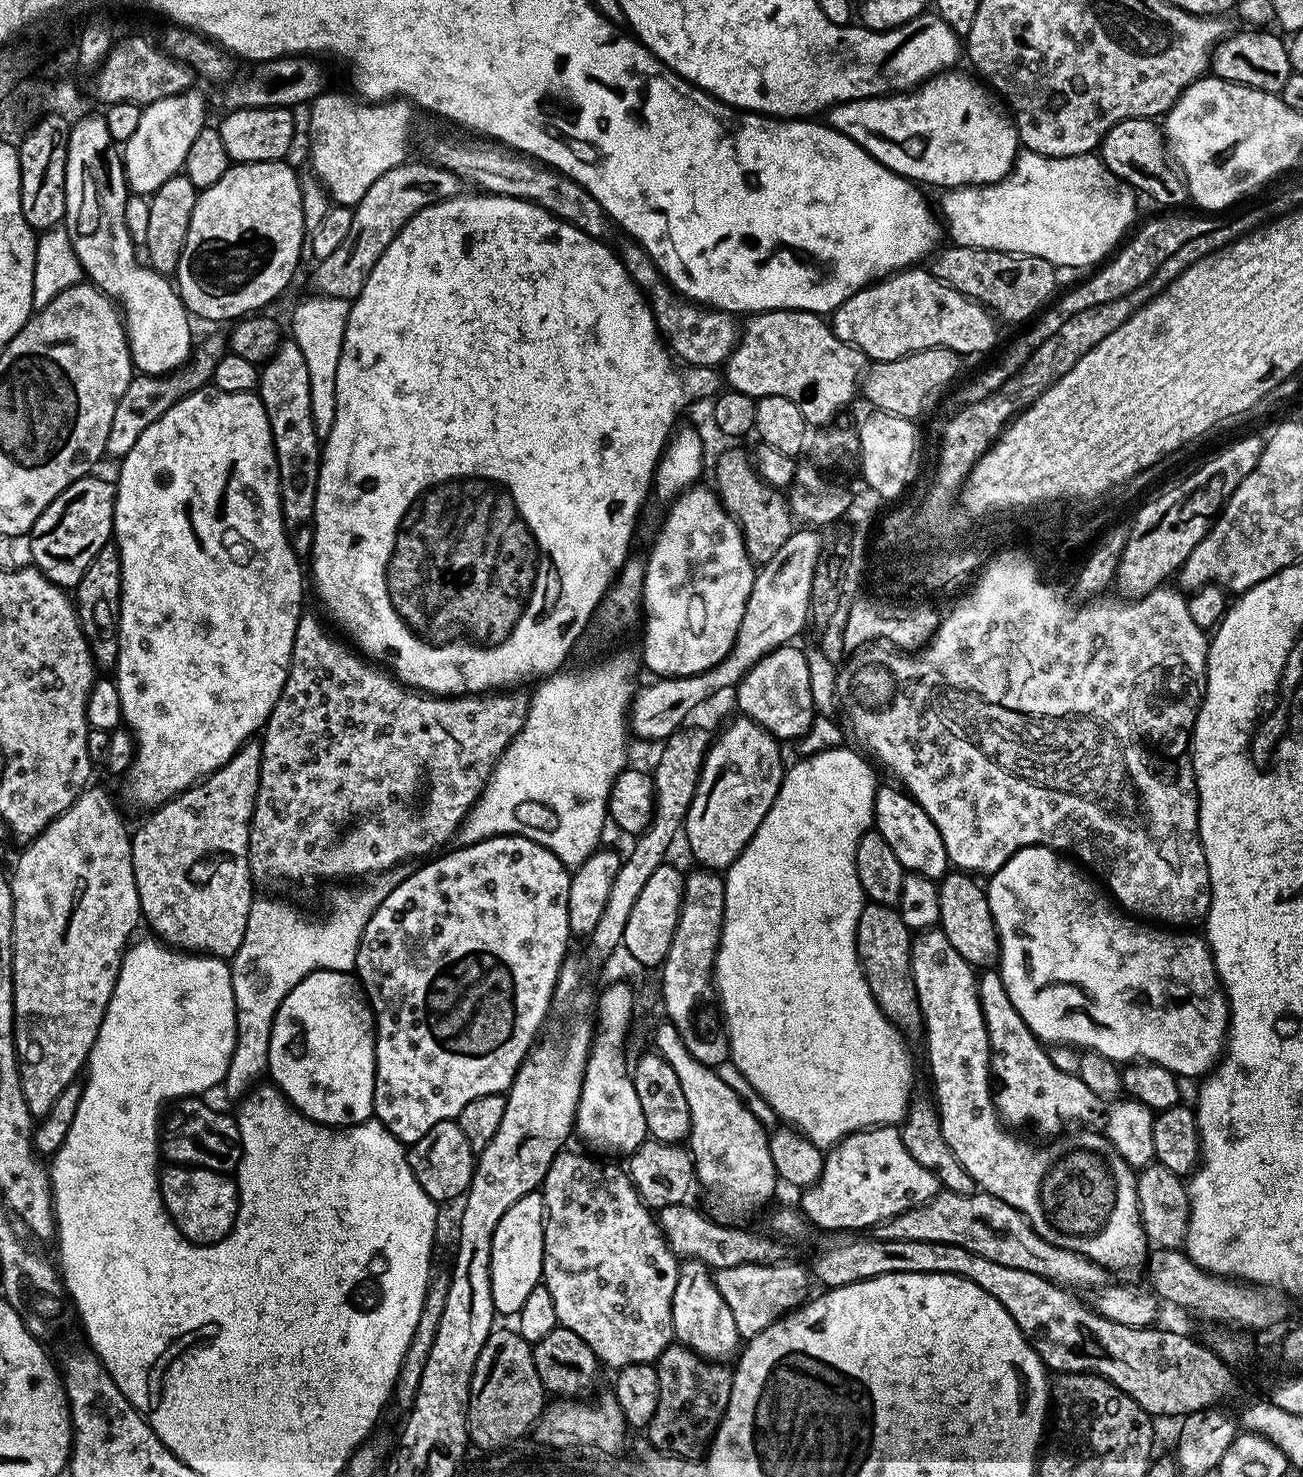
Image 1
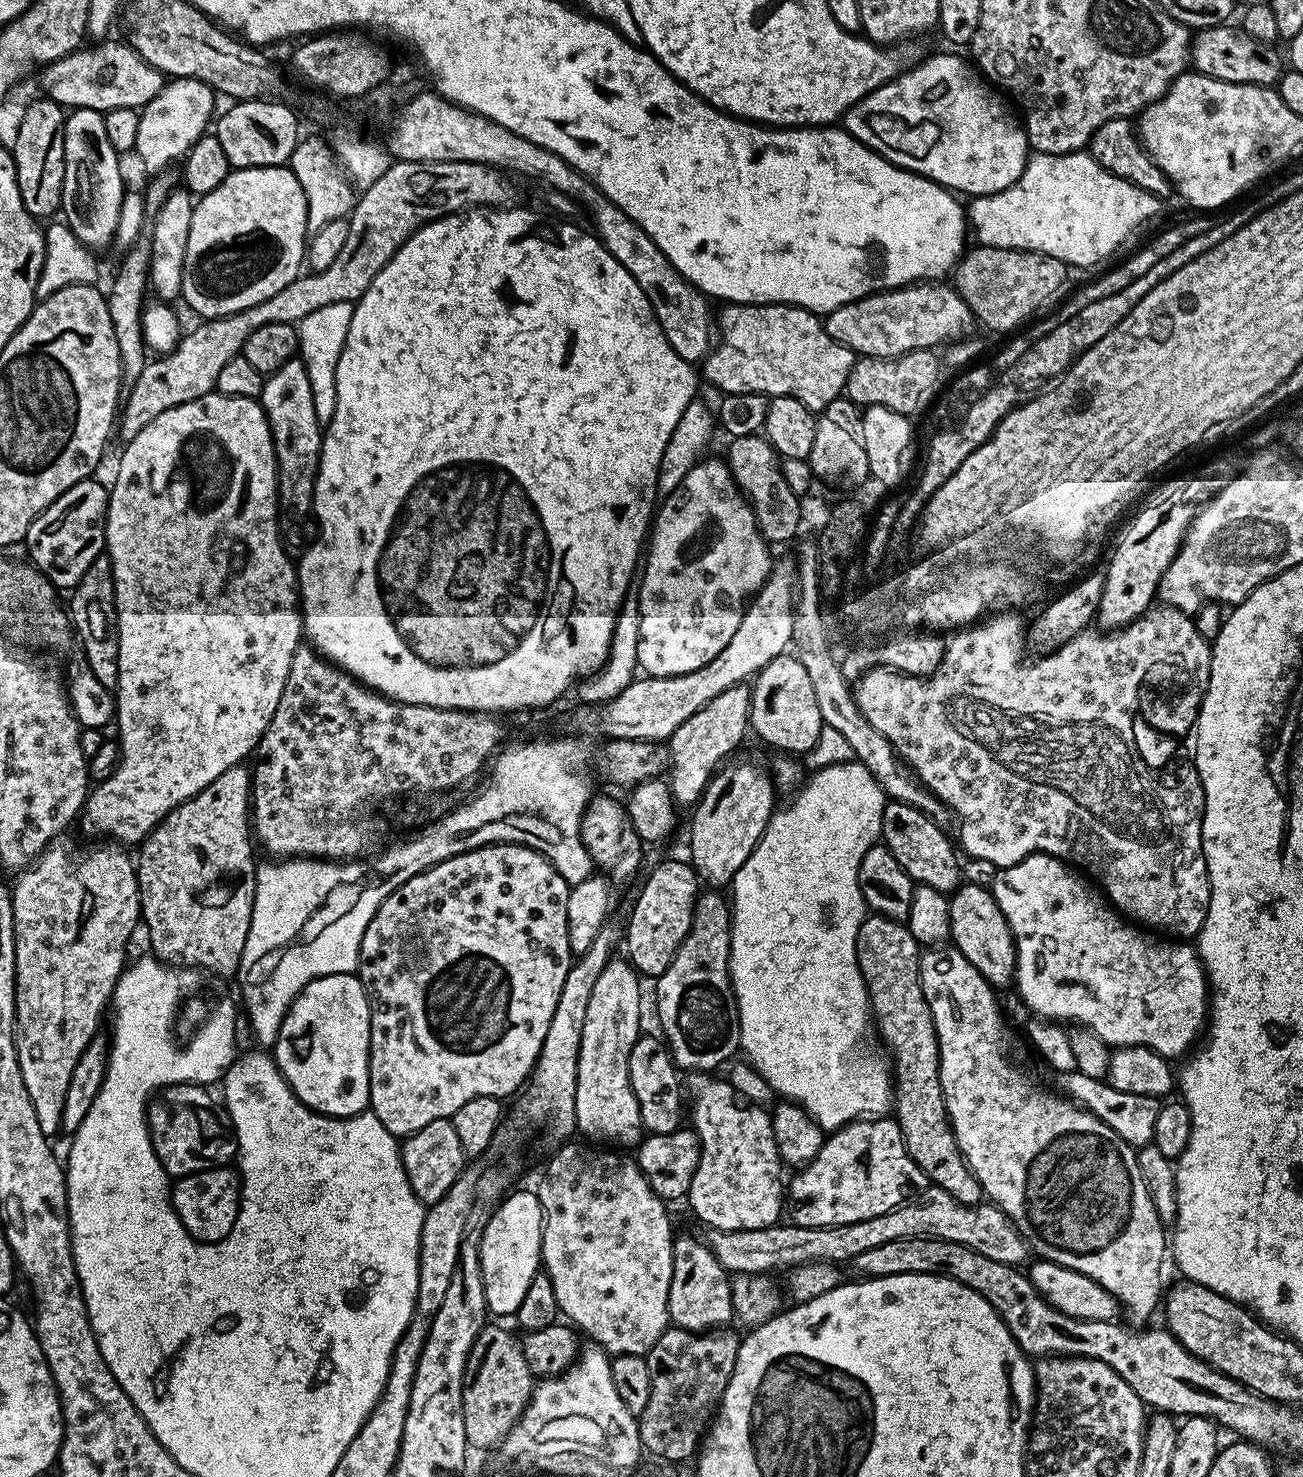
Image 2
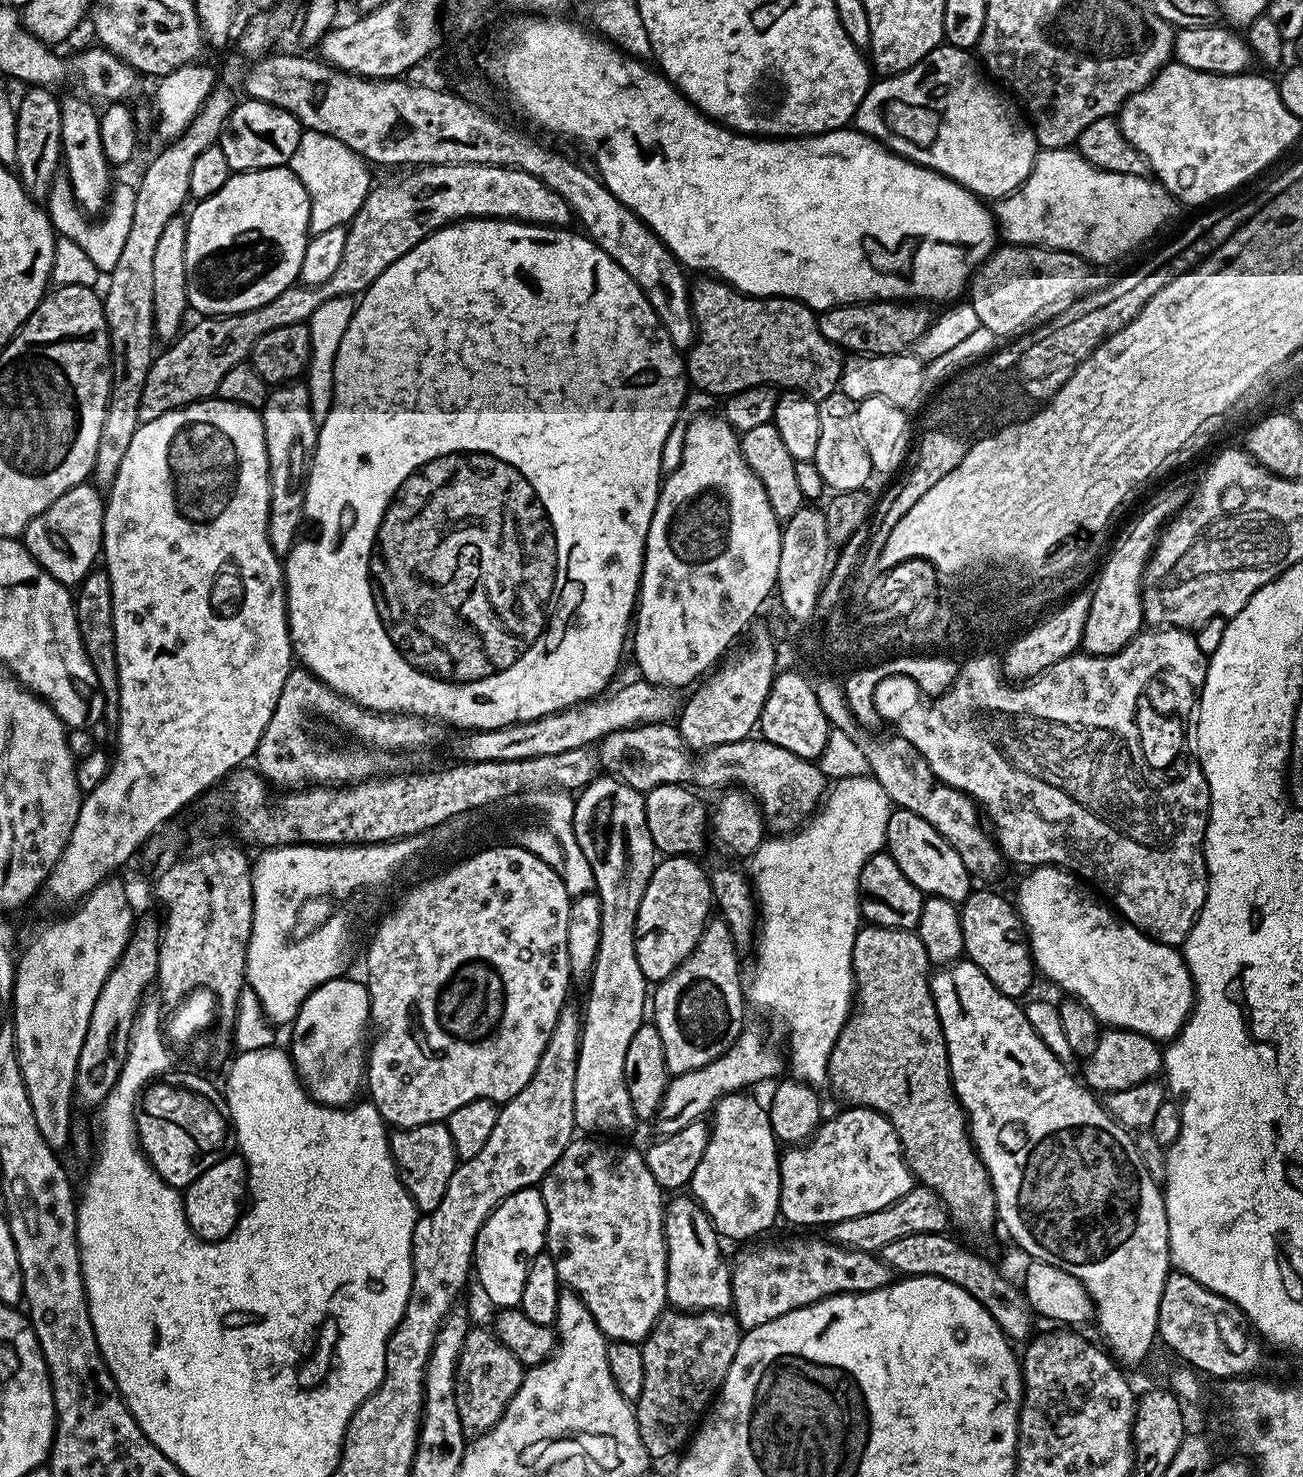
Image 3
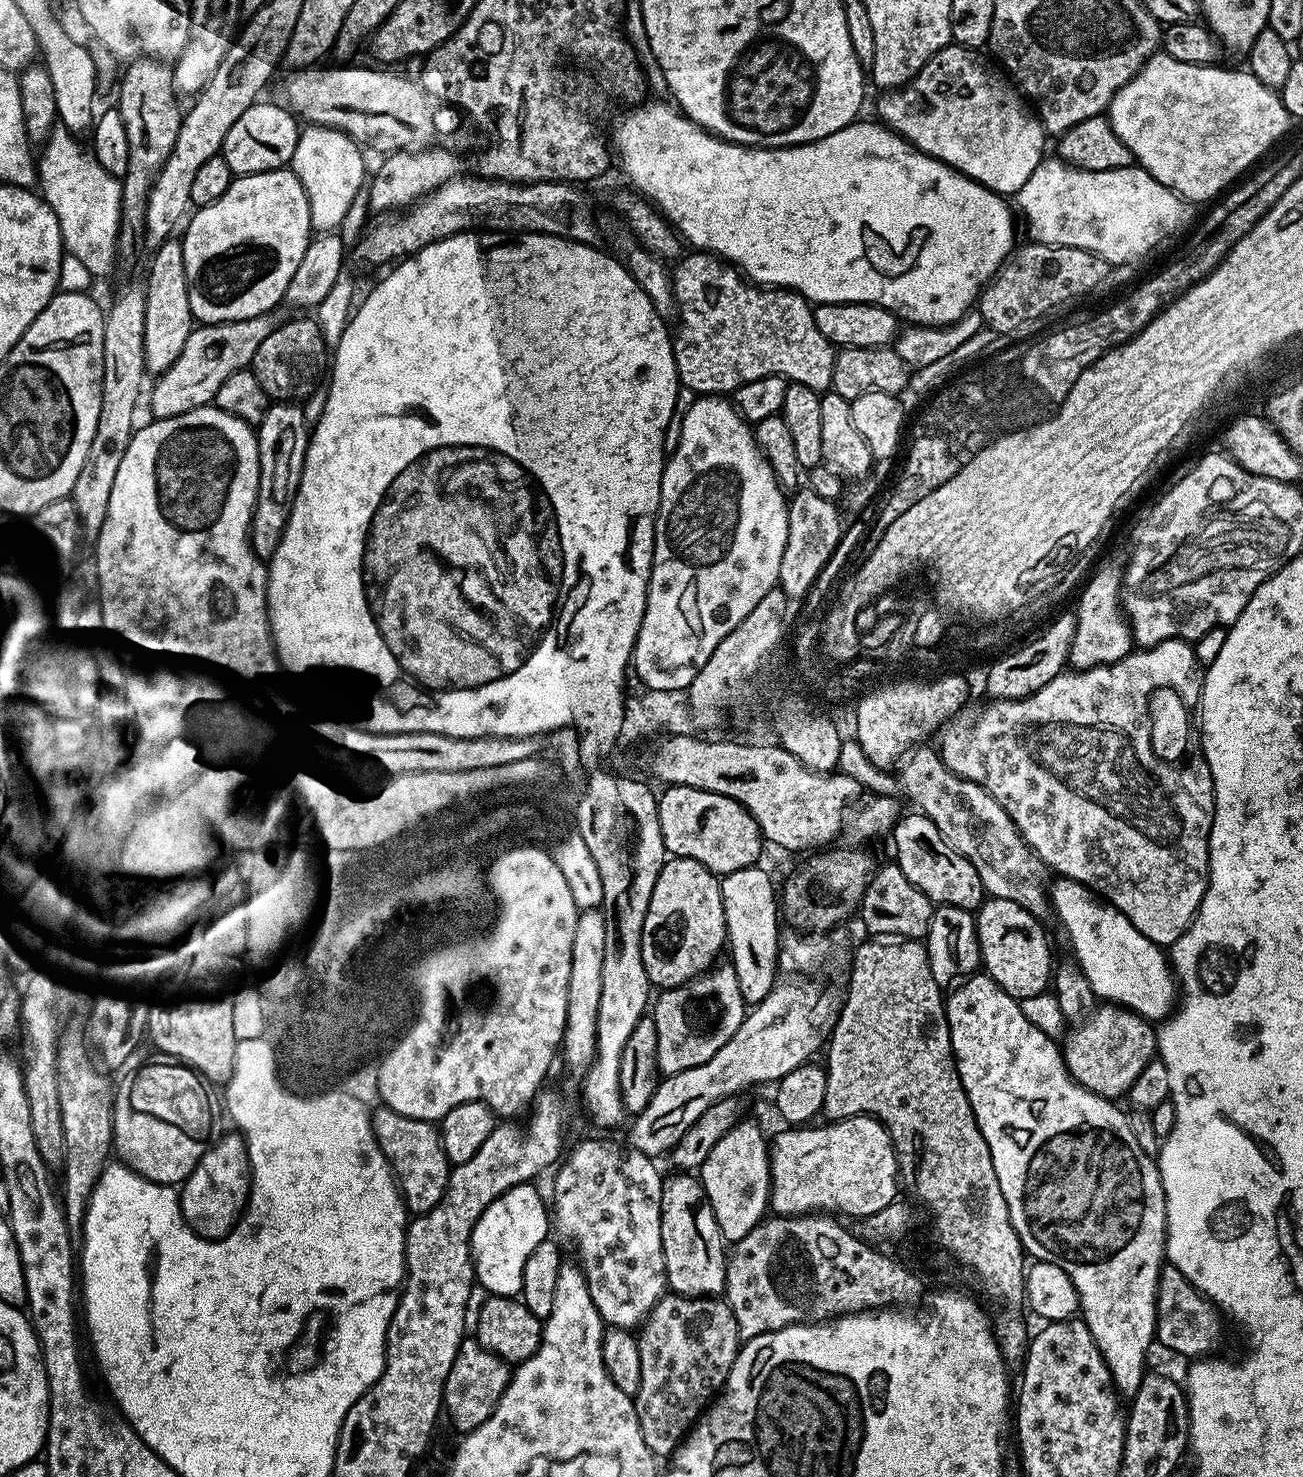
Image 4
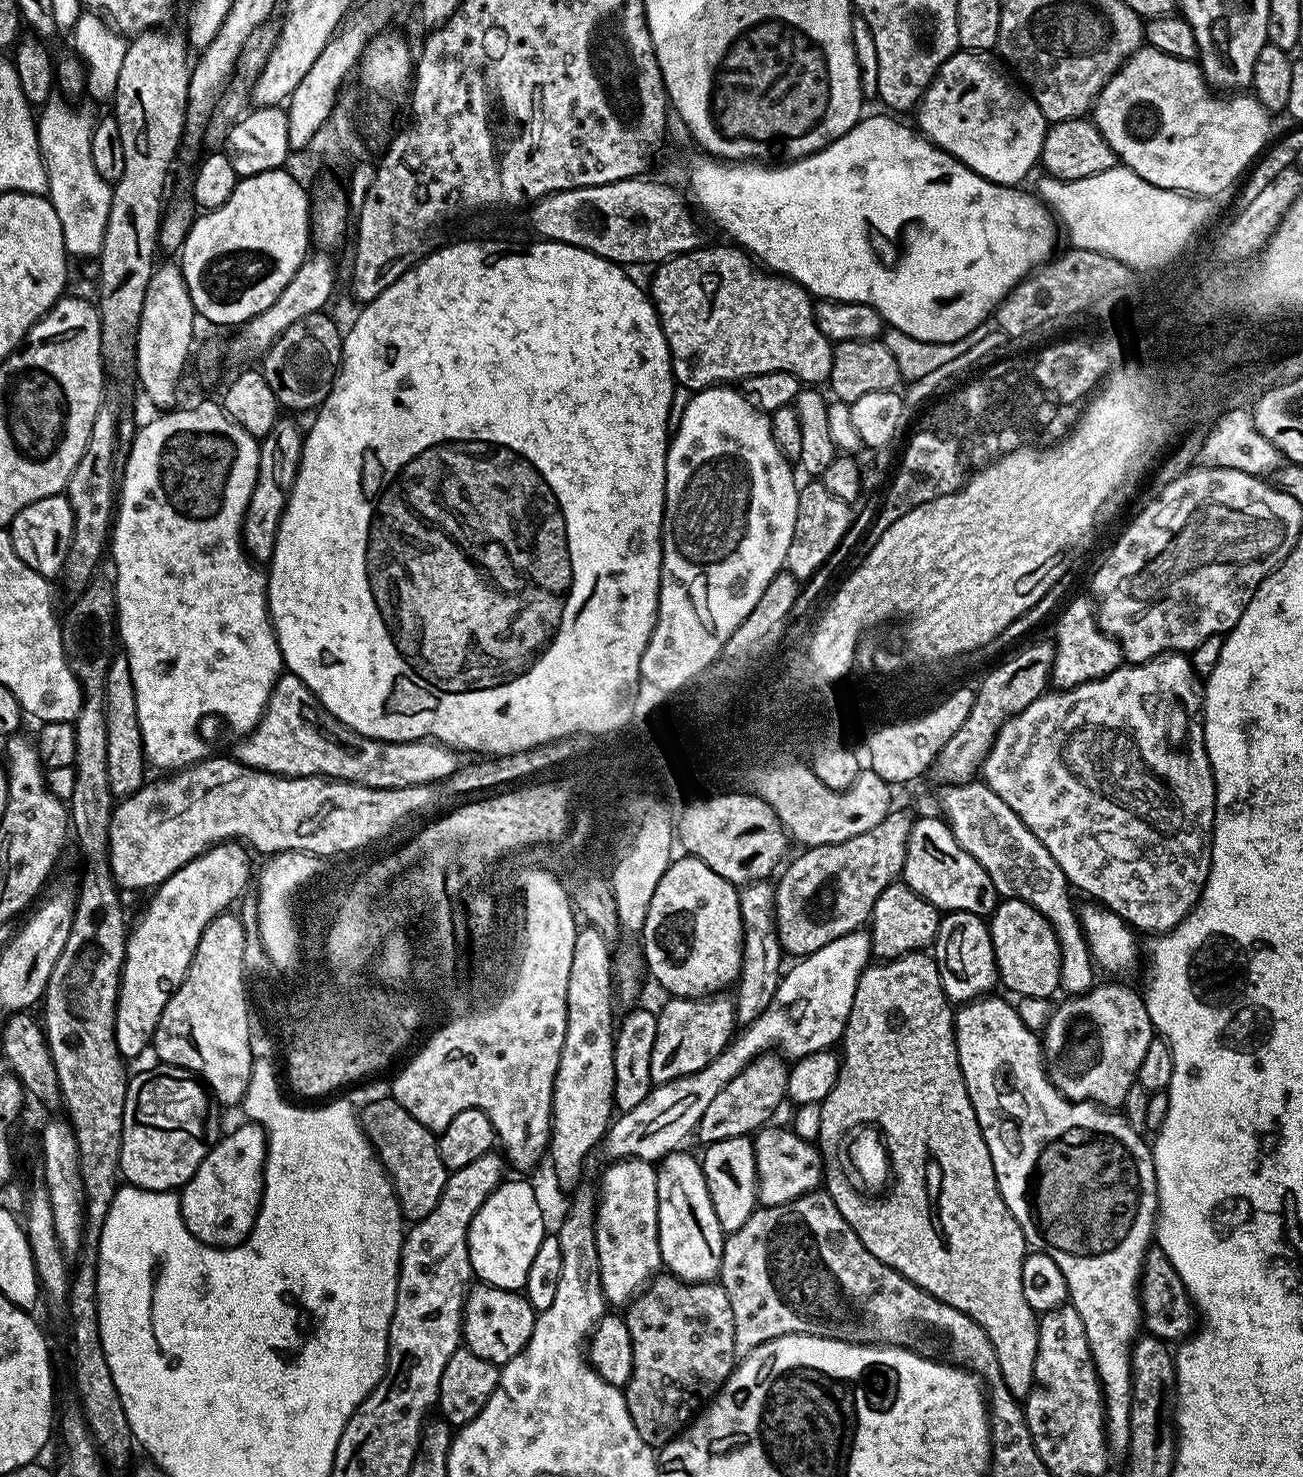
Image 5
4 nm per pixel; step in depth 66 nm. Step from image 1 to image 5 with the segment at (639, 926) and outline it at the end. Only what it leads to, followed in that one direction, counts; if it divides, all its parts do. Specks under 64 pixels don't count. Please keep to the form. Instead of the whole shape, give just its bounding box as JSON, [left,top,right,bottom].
[642,855,744,998]

